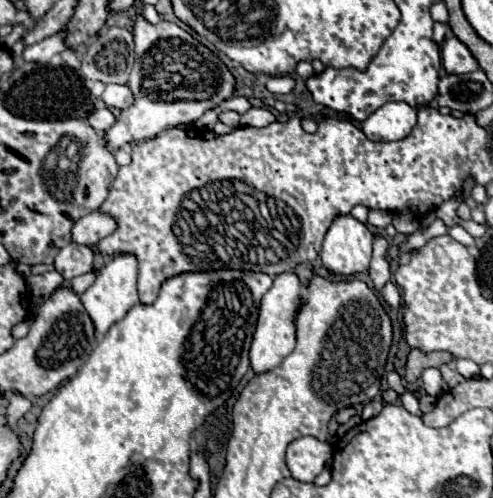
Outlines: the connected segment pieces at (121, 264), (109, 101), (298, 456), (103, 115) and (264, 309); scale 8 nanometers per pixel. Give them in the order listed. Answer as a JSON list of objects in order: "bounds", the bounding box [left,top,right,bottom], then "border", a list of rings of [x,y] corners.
[{"bounds":[80,252,138,336],"border":[[[130,252],[114,254],[112,260],[108,260],[98,272],[94,284],[80,296],[84,302],[84,308],[88,310],[90,318],[94,320],[96,334],[104,336],[108,328],[122,320],[124,314],[138,302],[138,290],[136,290],[136,276],[138,276],[138,266],[136,266],[136,256]]]},{"bounds":[102,84,132,108],"border":[[[108,84],[102,100],[106,102],[106,106],[110,108],[128,108],[132,104],[132,90],[126,84]]]},{"bounds":[286,436,334,482],"border":[[[302,436],[294,440],[286,450],[286,464],[292,478],[300,482],[314,482],[324,470],[326,462],[332,460],[334,448],[314,436]]]},{"bounds":[88,108,116,132],"border":[[[102,108],[102,110],[94,110],[94,112],[88,116],[88,122],[90,122],[90,126],[92,126],[96,132],[104,132],[104,130],[108,130],[108,128],[116,122],[116,118],[114,118],[114,114],[112,114],[108,108]]]},{"bounds":[250,272,304,374],"border":[[[294,272],[278,274],[274,278],[272,288],[262,298],[258,326],[256,326],[256,334],[254,334],[252,348],[250,348],[250,362],[252,362],[252,370],[256,374],[274,370],[294,350],[294,346],[296,346],[296,316],[298,316],[298,310],[302,304],[304,304],[304,298],[302,298],[300,278]]]}]

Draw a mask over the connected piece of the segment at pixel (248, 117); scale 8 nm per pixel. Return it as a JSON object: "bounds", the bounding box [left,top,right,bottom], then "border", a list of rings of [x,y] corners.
{"bounds":[240,108,274,126],"border":[[[250,108],[246,114],[242,114],[240,124],[242,126],[266,126],[274,122],[274,114],[264,108]]]}

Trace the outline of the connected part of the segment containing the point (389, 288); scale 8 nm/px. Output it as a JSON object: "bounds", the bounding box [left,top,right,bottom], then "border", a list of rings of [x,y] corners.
{"bounds":[381,282,401,307],"border":[[[387,282],[381,290],[382,297],[390,307],[400,307],[401,294],[398,287],[392,282]]]}

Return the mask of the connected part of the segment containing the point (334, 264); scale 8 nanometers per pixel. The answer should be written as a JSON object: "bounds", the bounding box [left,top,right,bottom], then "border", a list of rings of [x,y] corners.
{"bounds":[322,216,372,276],"border":[[[352,216],[332,222],[322,244],[322,264],[332,274],[354,276],[368,270],[372,258],[372,232]]]}

